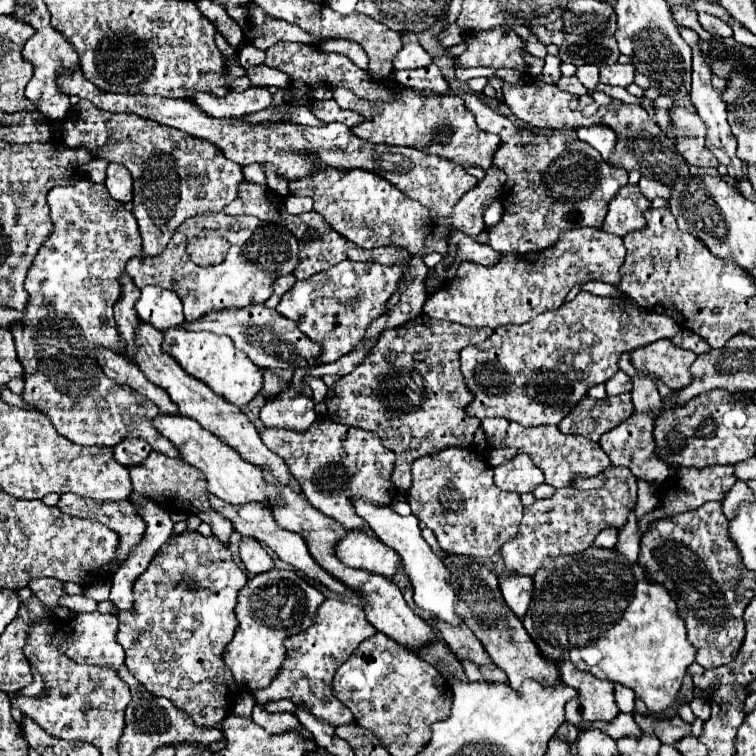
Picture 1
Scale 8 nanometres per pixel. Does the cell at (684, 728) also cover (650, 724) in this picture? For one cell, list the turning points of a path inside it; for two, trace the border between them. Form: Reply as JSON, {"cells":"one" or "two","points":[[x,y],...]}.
{"cells":"one","points":[[682,730]]}

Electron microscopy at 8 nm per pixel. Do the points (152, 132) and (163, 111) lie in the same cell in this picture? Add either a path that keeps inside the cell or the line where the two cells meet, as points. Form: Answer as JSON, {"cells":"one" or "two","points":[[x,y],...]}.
{"cells":"two","points":[[118,114],[130,114],[143,117],[144,119],[151,119],[152,121],[157,121],[160,125],[167,125],[168,127],[182,130],[195,137]]}

